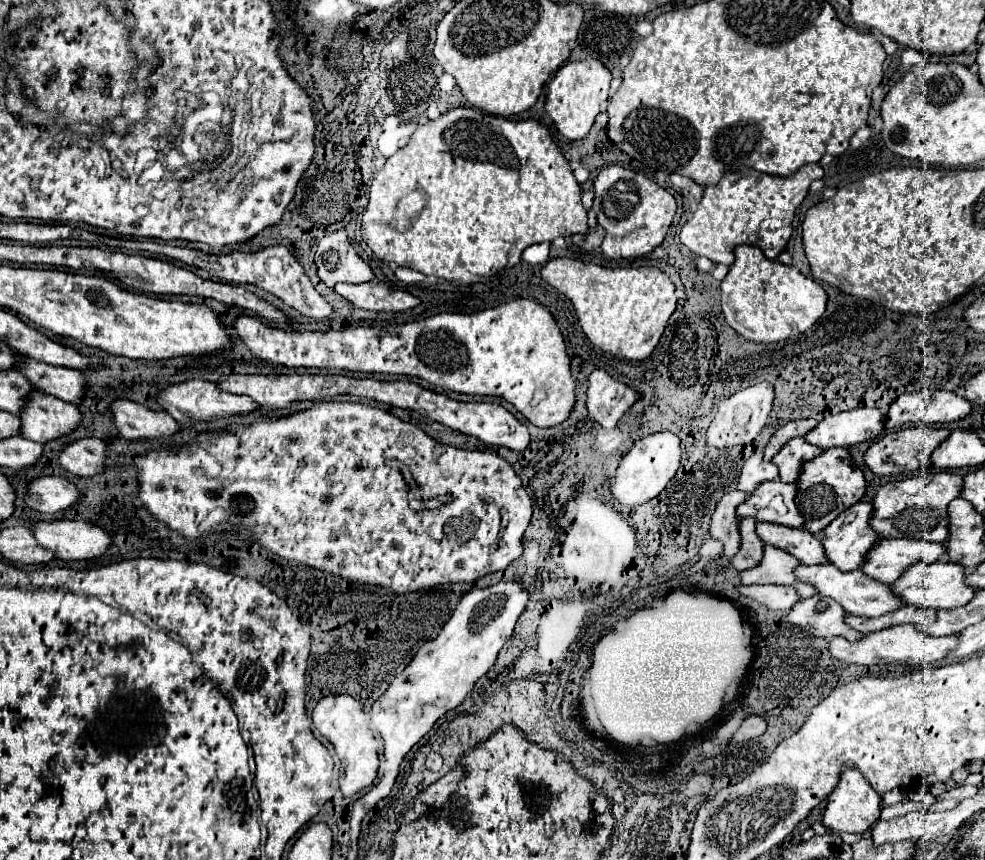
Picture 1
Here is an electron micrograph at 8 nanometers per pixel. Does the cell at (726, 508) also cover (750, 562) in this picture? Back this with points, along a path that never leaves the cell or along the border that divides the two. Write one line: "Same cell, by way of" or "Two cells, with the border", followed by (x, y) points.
Two cells, with the border (730, 559), (734, 558), (734, 555), (737, 555), (741, 551), (741, 530), (739, 528), (739, 518)

